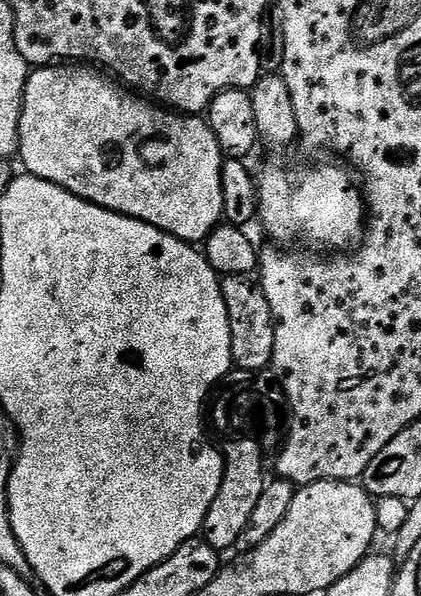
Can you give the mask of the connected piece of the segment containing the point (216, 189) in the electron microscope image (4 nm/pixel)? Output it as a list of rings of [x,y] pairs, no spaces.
[[[53,63],[43,67],[36,67],[29,72],[28,82],[24,88],[24,102],[22,103],[22,115],[20,116],[20,151],[18,161],[25,165],[27,172],[38,179],[46,179],[74,196],[81,197],[95,205],[102,206],[115,213],[125,213],[139,221],[145,221],[155,229],[162,230],[189,243],[203,243],[216,229],[216,226],[224,221],[224,200],[222,199],[222,171],[224,170],[225,156],[220,150],[218,139],[214,131],[208,126],[207,120],[200,115],[185,115],[179,111],[173,111],[167,107],[161,107],[127,88],[121,87],[111,76],[103,77],[95,68],[84,63]]]

